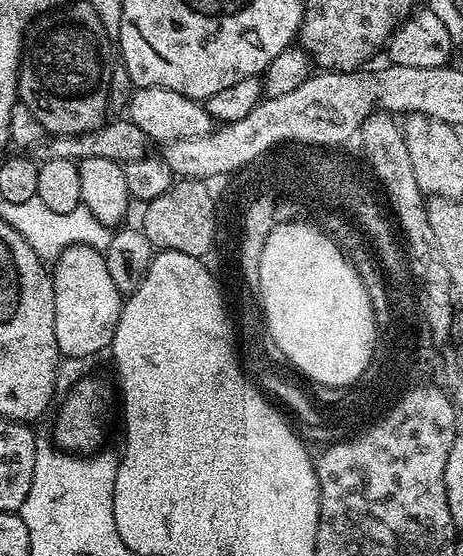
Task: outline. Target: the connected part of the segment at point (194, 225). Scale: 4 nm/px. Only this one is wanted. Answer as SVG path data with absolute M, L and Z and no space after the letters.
M195 177L174 180L163 195L144 202L139 228L147 235L154 250L174 249L183 255L198 259L208 258L208 253L217 245L217 208L215 195L204 180Z

